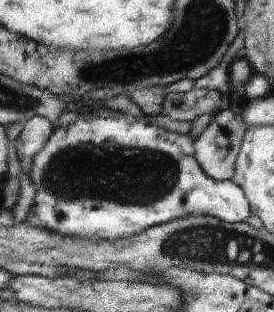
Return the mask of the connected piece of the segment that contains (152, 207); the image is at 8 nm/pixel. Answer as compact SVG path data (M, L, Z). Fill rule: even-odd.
M84 109L77 111L76 114L66 117L63 121L57 123L57 127L52 130L52 133L46 144L41 148L31 160L30 180L36 188L35 199L33 200L32 213L30 214L29 224L39 224L41 228L49 232L59 233L64 237L74 239L83 239L86 241L116 241L130 239L132 236L138 235L148 228L170 223L177 219L184 219L187 216L207 215L218 218L227 223L242 223L246 222L249 215L252 214L250 201L248 200L244 190L235 184L235 181L216 181L207 173L203 172L201 165L194 153L194 140L189 134L181 134L176 131L169 131L161 126L158 126L154 121L152 125L147 121L147 115L142 115L141 118L128 119L126 113L119 111L99 111ZM90 112L90 117L84 117L82 114Z

